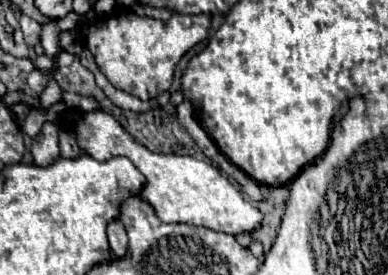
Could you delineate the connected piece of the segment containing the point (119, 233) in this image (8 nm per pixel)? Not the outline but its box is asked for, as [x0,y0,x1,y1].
[107,222,127,258]

